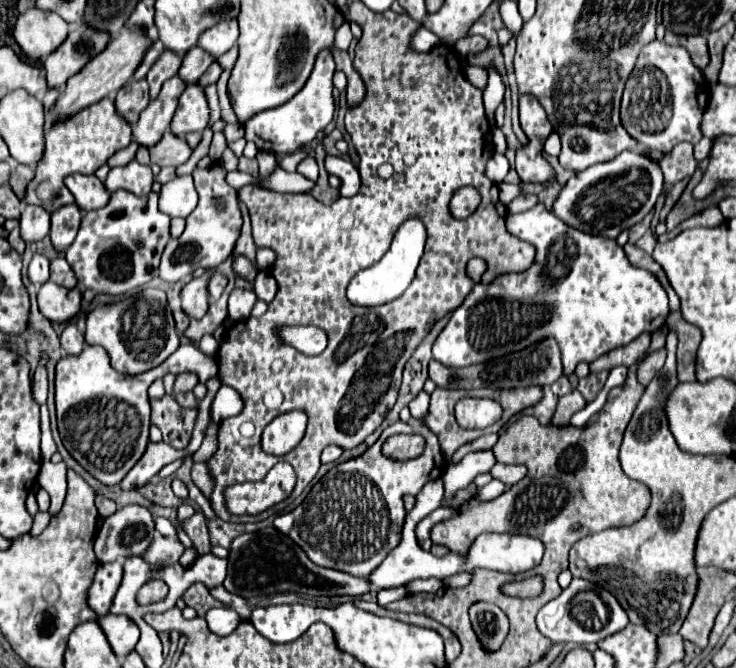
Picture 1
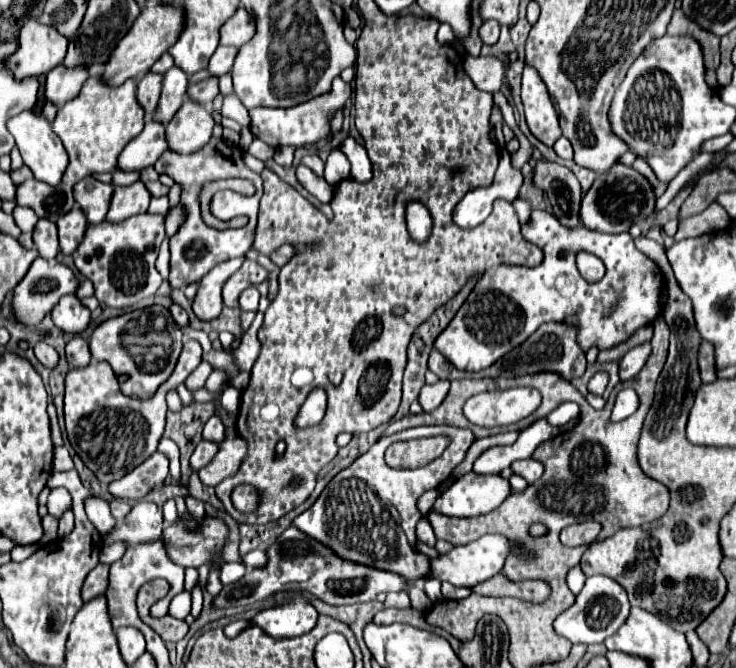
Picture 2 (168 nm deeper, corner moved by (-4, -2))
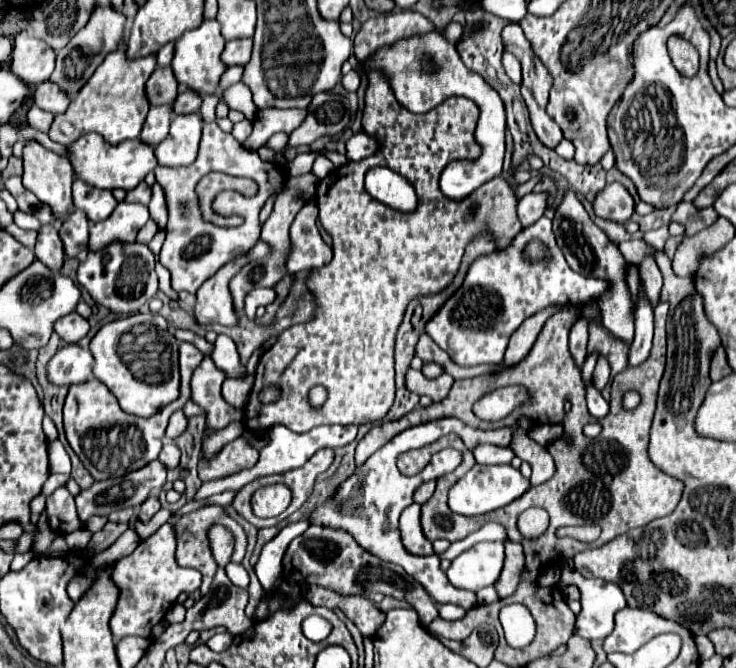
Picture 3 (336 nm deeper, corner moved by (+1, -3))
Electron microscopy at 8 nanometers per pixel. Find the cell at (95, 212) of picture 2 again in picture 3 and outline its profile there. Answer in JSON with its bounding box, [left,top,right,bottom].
[73,182,117,222]

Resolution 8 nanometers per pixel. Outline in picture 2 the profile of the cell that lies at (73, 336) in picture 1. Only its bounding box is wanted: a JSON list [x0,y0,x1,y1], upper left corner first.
[66,335,92,369]

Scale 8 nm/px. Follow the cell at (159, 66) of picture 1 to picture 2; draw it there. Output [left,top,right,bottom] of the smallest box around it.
[152,67,188,125]

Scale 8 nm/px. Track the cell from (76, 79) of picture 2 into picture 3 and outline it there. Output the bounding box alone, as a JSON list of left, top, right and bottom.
[33,80,71,114]

